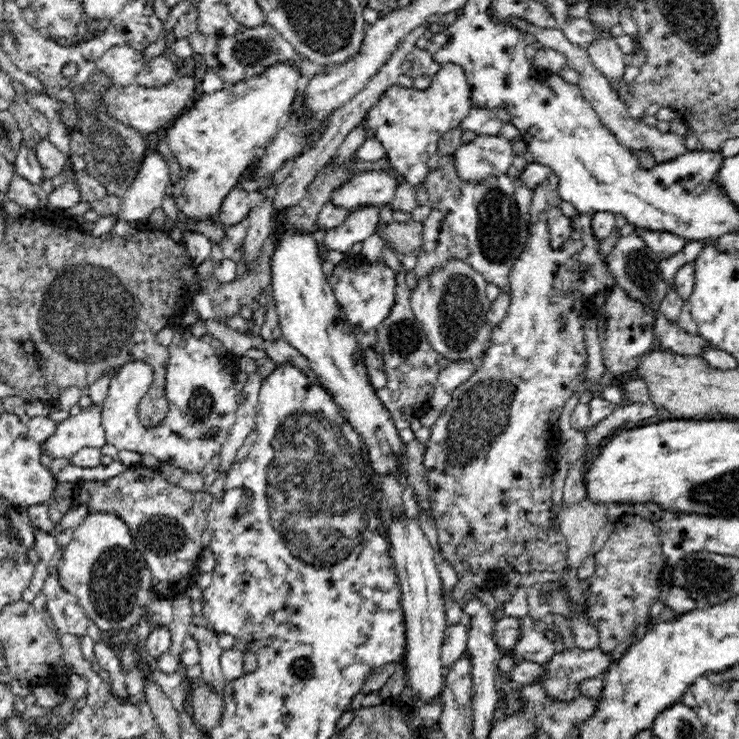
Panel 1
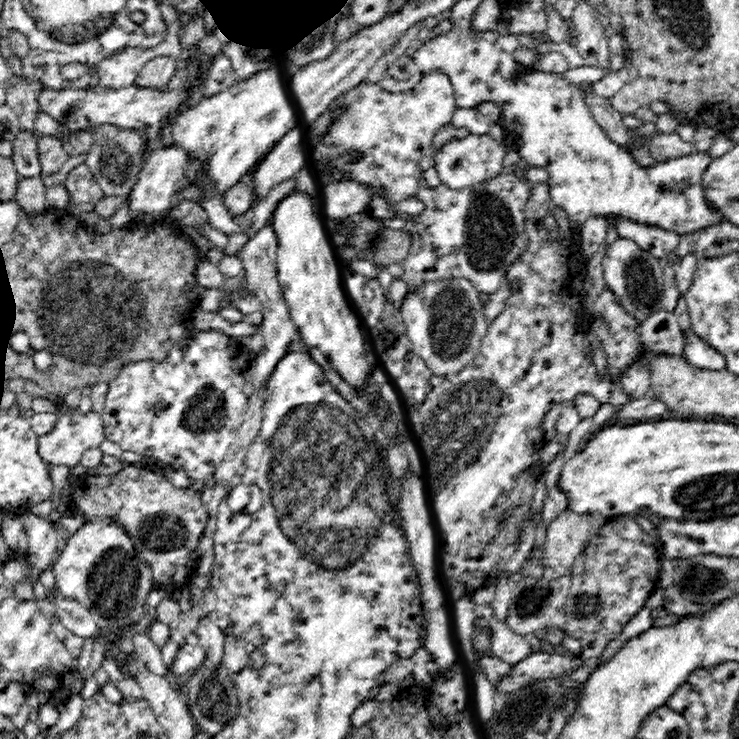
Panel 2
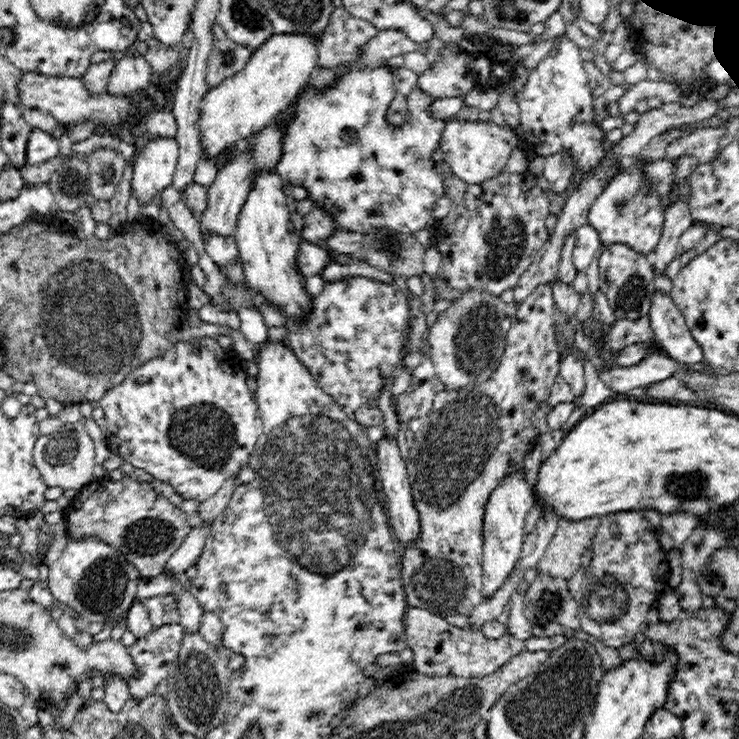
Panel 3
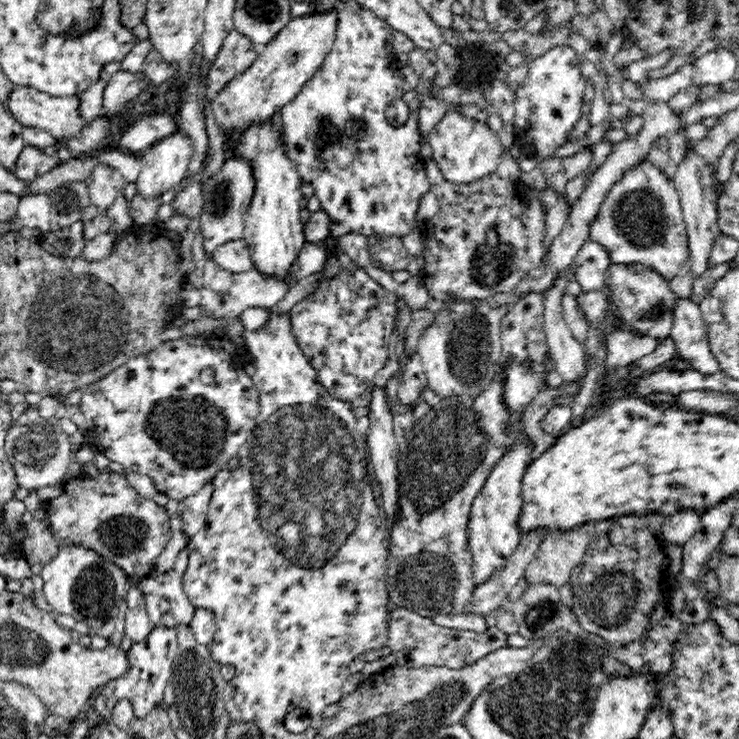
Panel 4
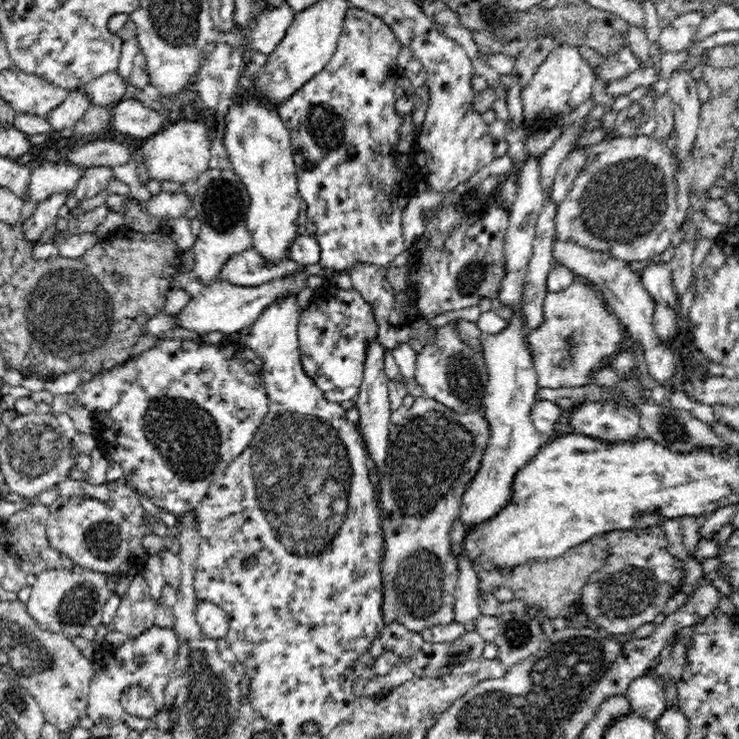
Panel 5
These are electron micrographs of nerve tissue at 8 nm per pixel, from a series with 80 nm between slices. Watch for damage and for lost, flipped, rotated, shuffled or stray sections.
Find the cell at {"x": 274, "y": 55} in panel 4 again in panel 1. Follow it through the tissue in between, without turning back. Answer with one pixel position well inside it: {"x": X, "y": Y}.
{"x": 216, "y": 143}

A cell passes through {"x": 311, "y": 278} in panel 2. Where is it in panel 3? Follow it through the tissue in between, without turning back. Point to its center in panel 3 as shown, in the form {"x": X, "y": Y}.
{"x": 267, "y": 245}

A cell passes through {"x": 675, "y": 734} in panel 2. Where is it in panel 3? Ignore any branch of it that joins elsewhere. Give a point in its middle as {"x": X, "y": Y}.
{"x": 662, "y": 726}

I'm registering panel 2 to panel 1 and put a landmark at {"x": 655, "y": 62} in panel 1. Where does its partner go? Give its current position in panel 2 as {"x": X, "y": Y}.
{"x": 650, "y": 63}

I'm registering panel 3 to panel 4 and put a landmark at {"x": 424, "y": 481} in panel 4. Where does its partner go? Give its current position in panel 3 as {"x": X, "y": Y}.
{"x": 430, "y": 485}

